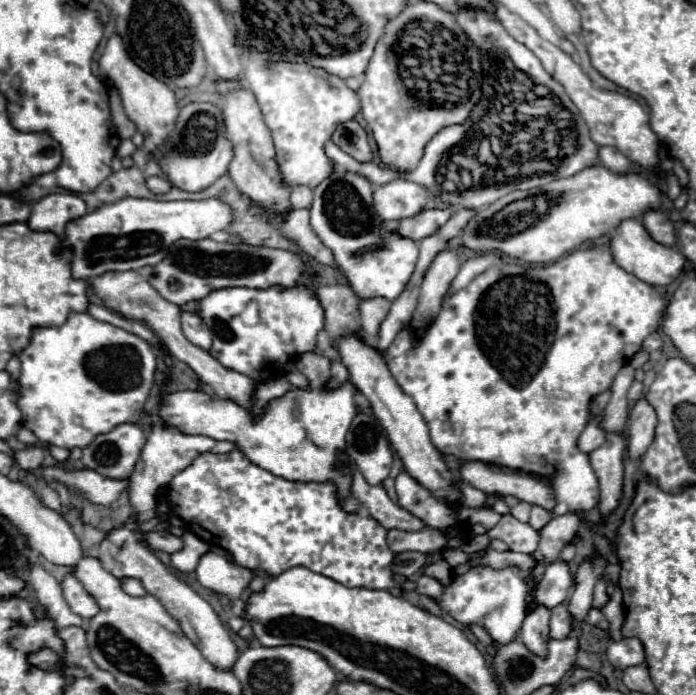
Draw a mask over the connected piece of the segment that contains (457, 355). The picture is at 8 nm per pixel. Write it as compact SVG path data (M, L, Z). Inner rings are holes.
M608 246L576 250L576 252L560 258L558 262L546 264L546 266L506 264L494 254L484 254L478 258L470 258L462 264L458 276L452 282L450 292L446 294L446 298L442 302L442 310L440 310L438 318L426 328L422 338L416 338L410 328L404 328L398 334L398 338L388 348L388 368L392 372L392 376L396 378L398 386L402 388L402 392L414 400L418 412L424 416L428 430L430 430L430 440L438 452L452 454L452 456L456 456L460 460L468 460L468 462L480 460L480 462L488 462L488 464L500 464L506 468L538 474L538 476L550 480L550 484L552 484L554 498L556 498L556 506L554 506L552 514L560 516L560 514L568 514L568 512L588 512L598 506L598 480L590 466L588 454L578 450L578 436L582 434L582 430L586 428L586 424L590 420L590 400L596 394L600 394L602 390L610 388L614 374L618 374L618 370L626 362L630 362L630 358L640 350L644 338L648 334L652 334L654 330L658 330L664 308L666 308L666 304L664 304L662 296L650 284L642 282L634 274L628 274L626 270L622 270L620 266L614 264L612 252ZM472 272L482 272L482 274L472 280Z

